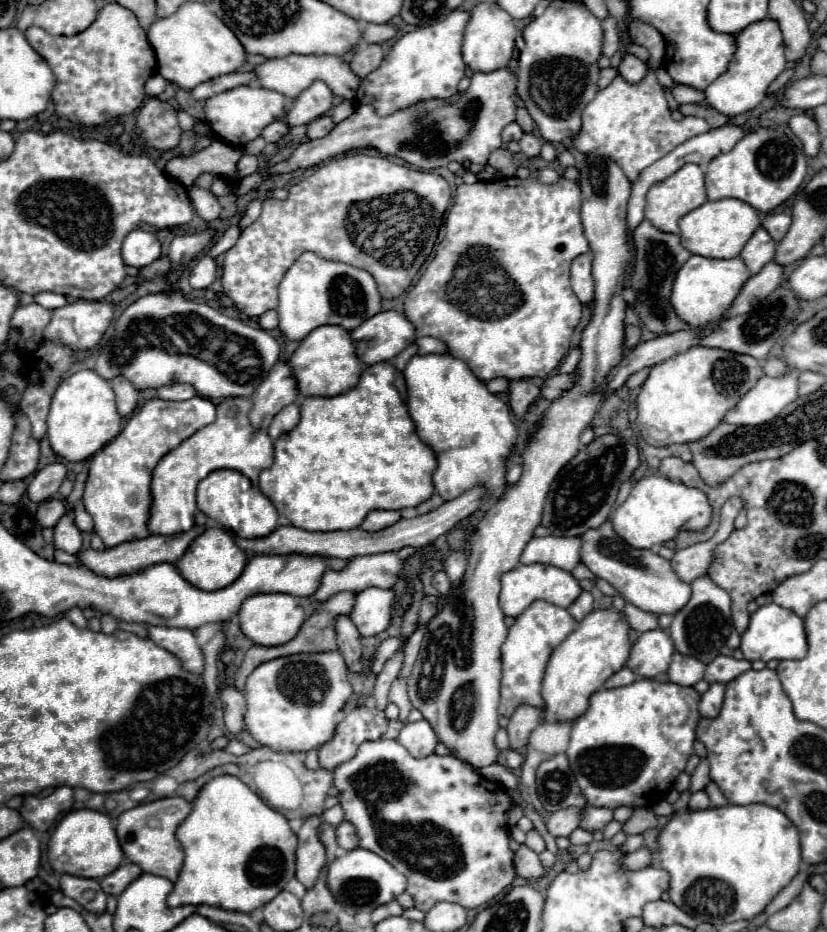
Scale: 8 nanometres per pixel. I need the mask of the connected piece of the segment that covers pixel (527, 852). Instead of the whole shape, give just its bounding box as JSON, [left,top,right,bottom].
[515,844,545,880]

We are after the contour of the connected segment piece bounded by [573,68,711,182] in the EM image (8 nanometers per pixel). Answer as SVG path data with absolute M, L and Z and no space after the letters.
M649 68L647 78L639 82L639 86L631 86L617 76L607 88L595 94L595 98L583 110L583 128L579 138L573 140L573 146L583 154L599 154L619 162L627 178L633 182L643 168L667 156L689 138L709 130L711 128L703 118L671 118L665 88L657 82L655 72Z

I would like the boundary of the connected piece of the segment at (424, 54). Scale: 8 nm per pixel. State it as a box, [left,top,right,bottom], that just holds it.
[357,10,469,116]

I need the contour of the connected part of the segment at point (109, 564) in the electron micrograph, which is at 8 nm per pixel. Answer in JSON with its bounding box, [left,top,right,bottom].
[77,526,207,578]

